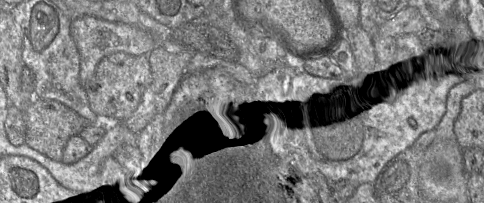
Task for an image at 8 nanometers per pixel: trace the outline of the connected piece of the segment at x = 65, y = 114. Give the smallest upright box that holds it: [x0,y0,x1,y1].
[24,96,88,161]

